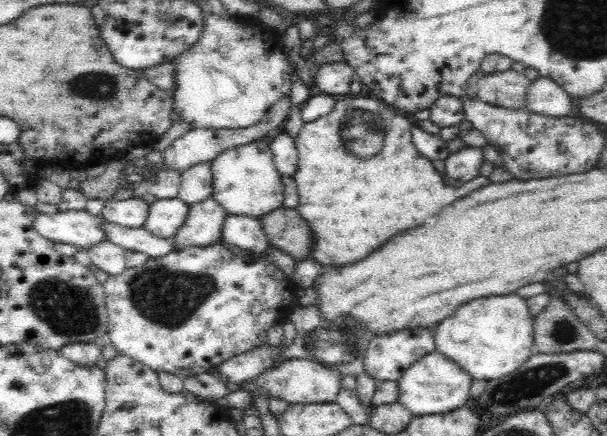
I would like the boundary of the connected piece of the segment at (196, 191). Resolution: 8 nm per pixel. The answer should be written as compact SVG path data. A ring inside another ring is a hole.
M201 163L180 173L180 187L177 197L187 205L211 198L211 165Z

